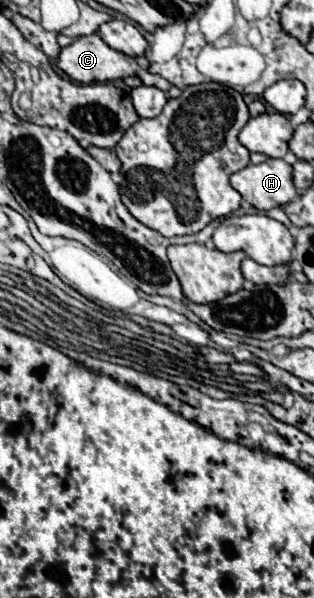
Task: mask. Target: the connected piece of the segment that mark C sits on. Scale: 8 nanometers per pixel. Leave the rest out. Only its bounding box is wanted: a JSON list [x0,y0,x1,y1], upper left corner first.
[58,33,170,93]

